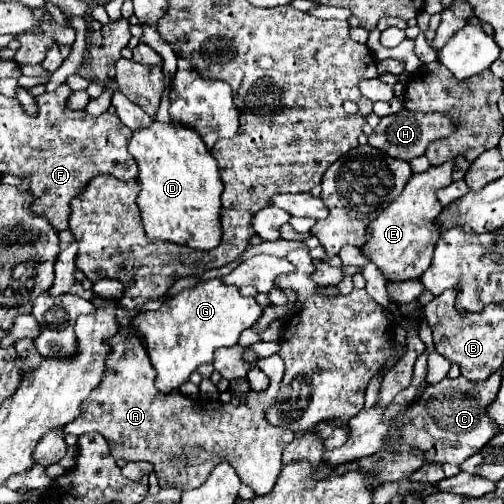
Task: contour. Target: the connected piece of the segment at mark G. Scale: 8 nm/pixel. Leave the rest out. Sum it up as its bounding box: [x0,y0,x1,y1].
[132,278,262,394]

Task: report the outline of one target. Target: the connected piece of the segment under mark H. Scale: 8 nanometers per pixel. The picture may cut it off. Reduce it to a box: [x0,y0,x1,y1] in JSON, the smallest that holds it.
[368,110,452,160]

